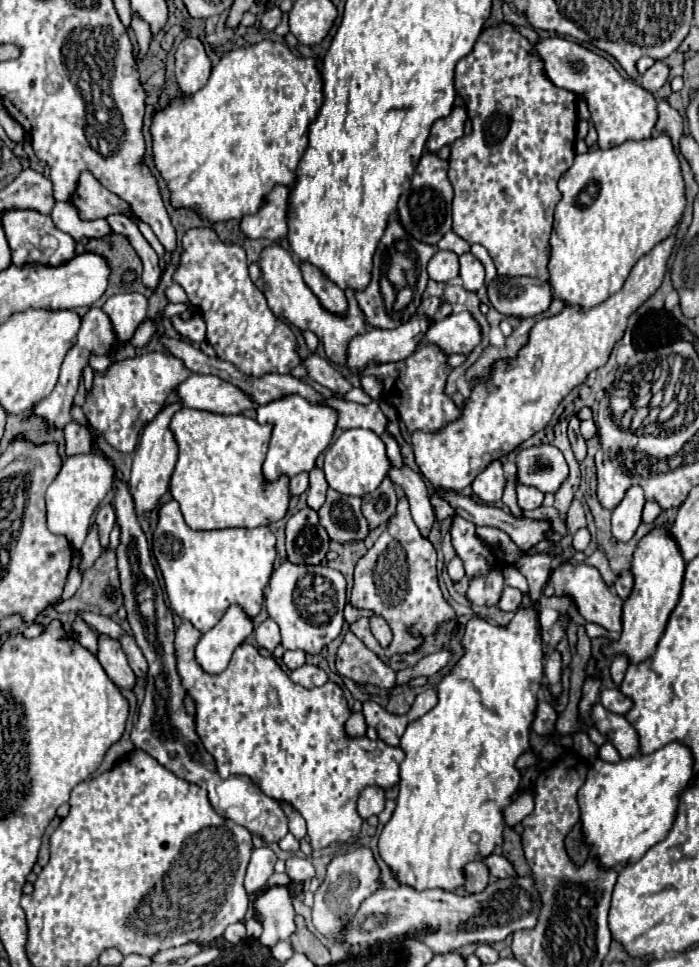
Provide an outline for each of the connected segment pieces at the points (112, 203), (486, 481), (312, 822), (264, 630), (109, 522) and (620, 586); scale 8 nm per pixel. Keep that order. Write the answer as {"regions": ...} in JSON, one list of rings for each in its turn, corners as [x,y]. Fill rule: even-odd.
{"regions":[[[[82,173],[78,179],[78,187],[72,195],[72,203],[76,205],[80,217],[84,219],[102,219],[110,213],[132,213],[130,205],[114,195],[110,189],[100,185],[90,173]]],[[[496,459],[496,461],[492,461],[492,463],[474,479],[472,491],[474,491],[474,495],[478,495],[482,501],[486,501],[486,503],[496,503],[496,501],[502,499],[504,485],[506,485],[504,465]]],[[[182,621],[182,625],[176,629],[174,641],[176,663],[182,685],[196,703],[196,733],[200,735],[206,751],[214,757],[218,773],[222,777],[246,775],[274,801],[286,801],[294,805],[308,825],[312,849],[324,849],[334,841],[348,841],[356,837],[364,823],[356,811],[360,791],[370,785],[378,785],[382,789],[396,785],[400,779],[398,767],[404,761],[404,751],[400,747],[390,747],[380,739],[372,741],[366,735],[350,737],[346,733],[350,709],[342,689],[336,683],[328,681],[326,685],[314,689],[296,685],[272,657],[262,657],[250,643],[236,647],[230,665],[222,673],[206,673],[194,657],[200,637],[202,633],[190,621]],[[270,691],[276,691],[278,703],[270,701]]],[[[266,619],[254,633],[256,633],[258,645],[264,647],[264,649],[274,651],[274,647],[280,643],[280,627],[278,627],[278,623],[272,621],[272,619]]],[[[104,505],[100,507],[100,511],[96,513],[96,523],[98,523],[98,533],[100,533],[100,545],[104,551],[108,551],[108,533],[112,531],[114,523],[116,523],[116,515],[112,505]]],[[[624,571],[624,573],[618,575],[618,579],[616,579],[616,583],[614,583],[614,591],[616,591],[616,595],[618,595],[620,599],[626,599],[626,597],[630,595],[630,591],[632,591],[632,585],[634,585],[632,573],[630,573],[630,571]]]]}

